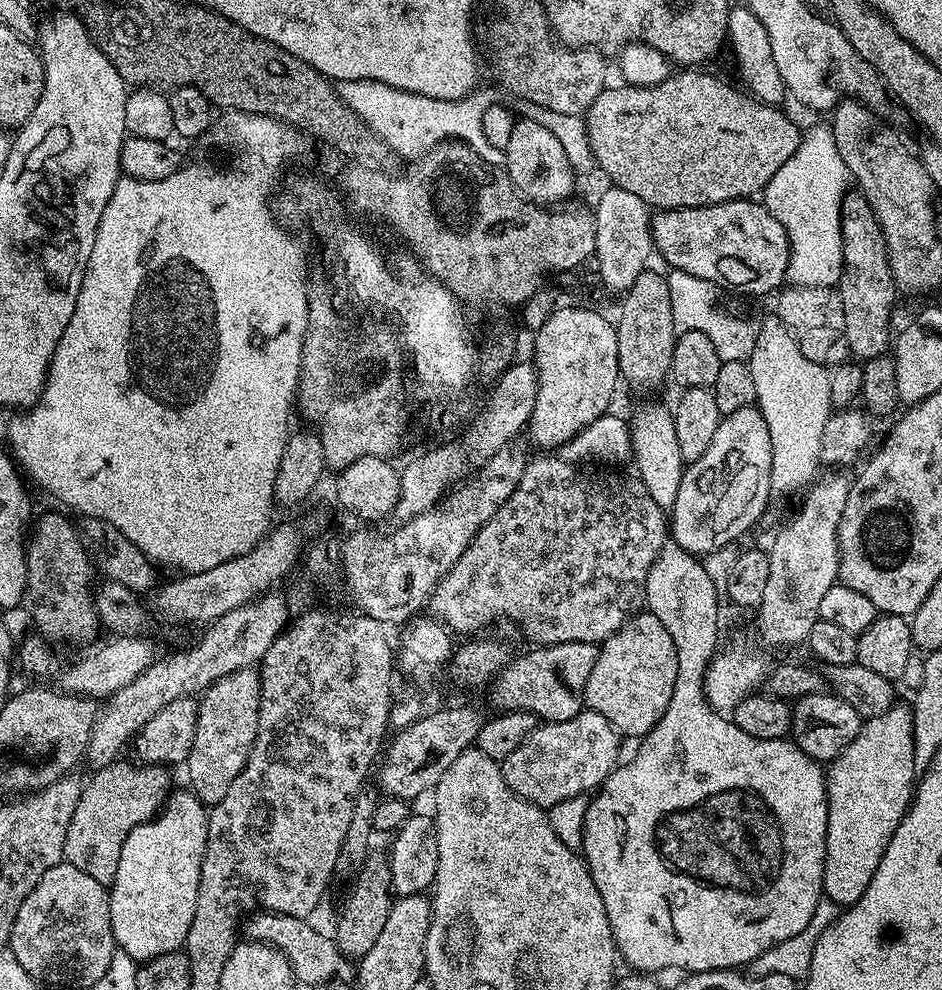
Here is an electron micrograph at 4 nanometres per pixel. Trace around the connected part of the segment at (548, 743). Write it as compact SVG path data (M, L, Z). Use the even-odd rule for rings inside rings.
M581 710L577 716L566 722L541 723L520 743L518 750L514 750L514 754L510 754L502 762L506 786L510 786L510 790L514 790L514 794L518 794L523 800L551 810L558 802L575 800L599 788L604 779L618 767L618 761L621 759L620 743L620 733L597 712Z

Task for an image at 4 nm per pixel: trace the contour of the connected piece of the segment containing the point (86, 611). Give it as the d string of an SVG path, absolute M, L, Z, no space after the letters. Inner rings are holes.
M46 513L34 528L35 524L26 544L28 585L24 591L24 604L36 623L35 631L45 641L73 640L80 644L98 629L92 558L80 540L77 525L71 524L60 513Z

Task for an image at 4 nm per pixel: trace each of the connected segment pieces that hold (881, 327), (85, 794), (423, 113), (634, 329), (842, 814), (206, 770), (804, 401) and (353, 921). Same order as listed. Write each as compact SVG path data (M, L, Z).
M859 190L849 191L844 197L840 211L840 233L844 272L840 275L838 295L845 315L845 340L849 353L863 362L889 351L888 323L892 320L892 303L896 300L898 289L892 278L882 226L878 226L870 202L866 202Z
M117 762L95 769L88 784L86 780L81 787L74 818L70 818L70 830L66 830L64 860L105 886L114 882L122 842L126 842L130 830L157 815L170 795L167 767L132 764Z
M341 80L338 91L342 102L346 102L365 120L390 146L397 157L415 158L424 156L434 146L443 144L445 140L459 140L467 144L473 152L485 160L487 164L500 166L505 163L503 151L490 142L482 134L482 114L494 103L494 96L483 90L477 90L460 100L443 100L442 98L426 98L422 94L414 94L406 90L398 90L394 86L386 86L386 82L373 80Z
M645 270L634 278L634 286L623 293L620 317L615 317L618 338L618 366L621 381L629 384L636 392L652 392L665 379L669 379L674 358L674 346L678 326L670 306L668 281L663 275Z
M903 702L892 705L885 714L865 719L854 741L827 765L828 821L822 892L841 909L849 908L866 894L866 886L870 886L894 830L908 812L917 780L913 714Z
M255 667L226 674L204 689L197 706L197 724L193 746L186 761L187 787L205 806L222 802L230 782L242 774L258 730L260 709L260 673Z
M769 314L759 321L756 329L754 350L746 361L750 370L750 378L754 378L755 407L760 409L766 422L766 430L770 430L770 482L772 491L778 497L788 496L791 492L804 490L813 483L817 475L816 468L821 467L819 448L822 446L822 430L834 411L830 402L830 372L827 367L812 362L802 354L798 342L792 337L790 330L775 314Z
M369 854L364 865L355 873L352 889L344 900L344 909L336 920L334 939L343 956L359 958L367 954L370 946L382 934L382 926L386 926L386 918L390 918L390 910L394 903L390 866L383 855Z

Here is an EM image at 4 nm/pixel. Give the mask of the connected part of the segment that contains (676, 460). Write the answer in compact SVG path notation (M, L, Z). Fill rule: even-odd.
M656 404L640 409L629 423L632 446L632 464L635 473L650 492L650 498L665 510L671 509L678 496L678 487L686 467L679 453L678 438L675 437L672 412Z

